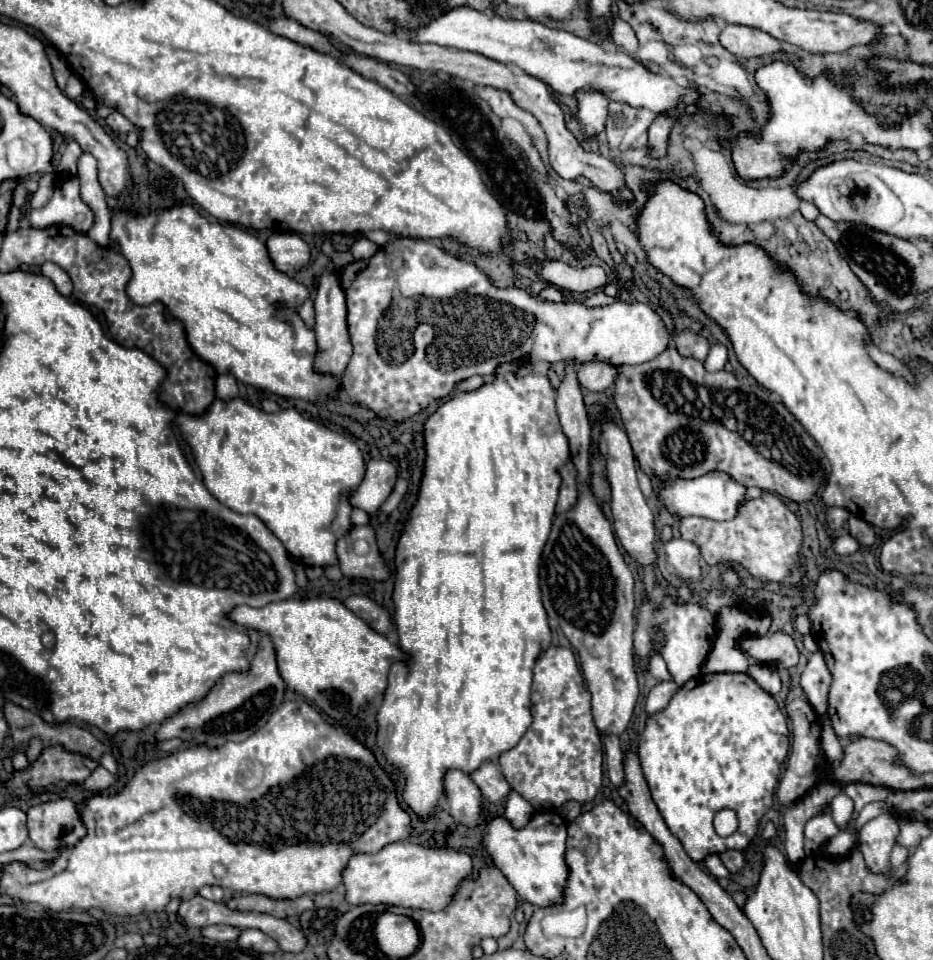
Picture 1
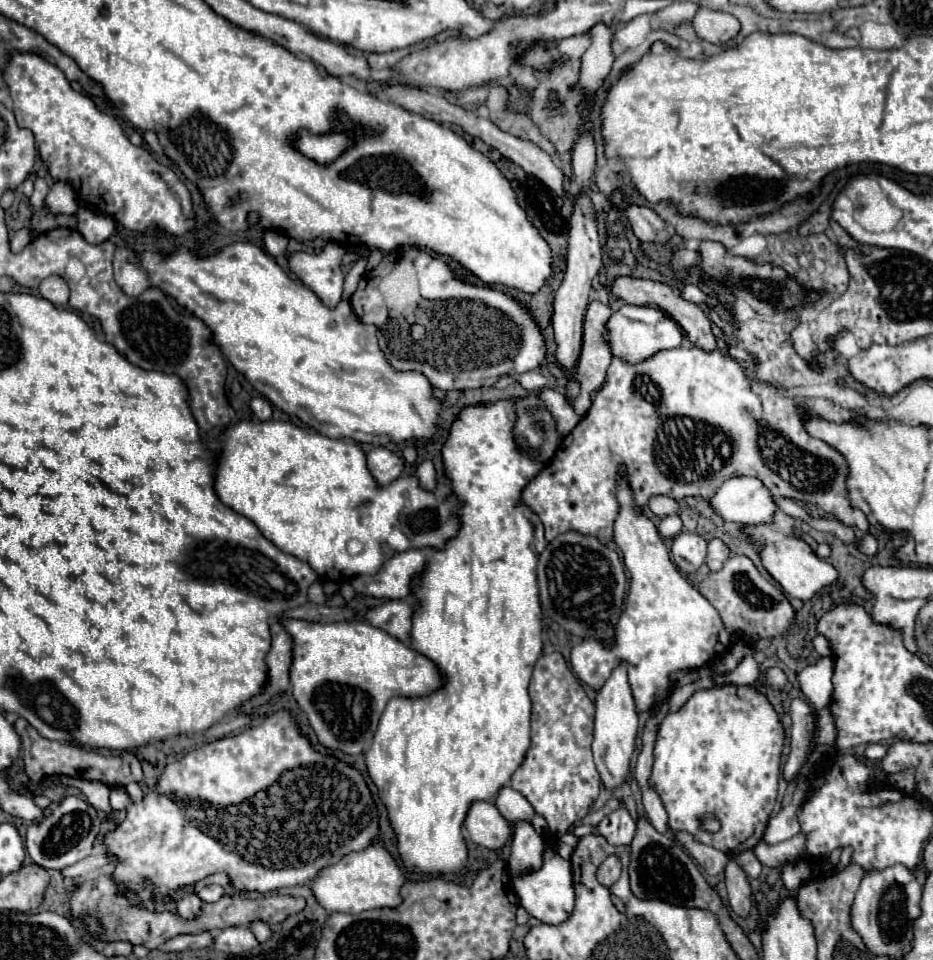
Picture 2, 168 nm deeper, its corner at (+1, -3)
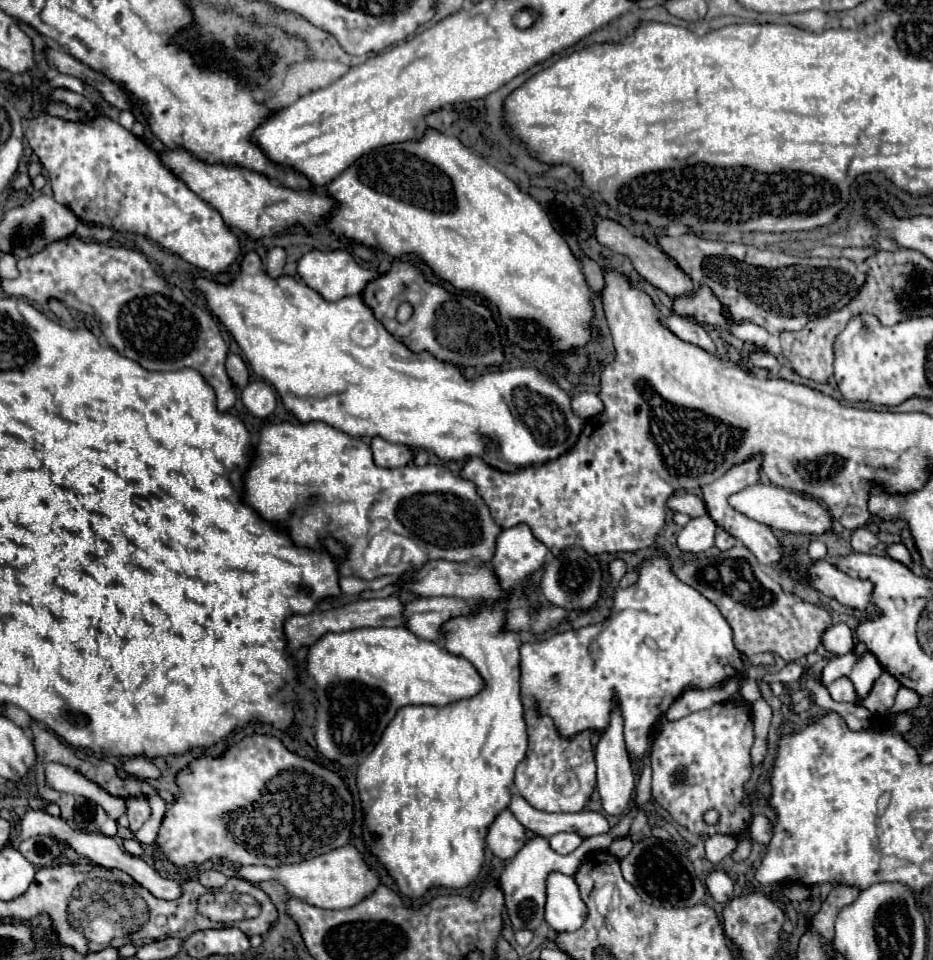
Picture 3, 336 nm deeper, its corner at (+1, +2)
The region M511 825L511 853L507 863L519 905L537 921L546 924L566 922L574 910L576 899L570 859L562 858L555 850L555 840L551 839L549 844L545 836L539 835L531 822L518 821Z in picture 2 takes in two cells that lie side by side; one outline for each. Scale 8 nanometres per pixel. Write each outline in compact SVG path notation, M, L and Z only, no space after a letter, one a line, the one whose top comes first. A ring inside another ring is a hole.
M518 821L511 825L508 872L510 875L519 875L538 869L543 863L545 836L539 835L528 821Z
M551 839L544 843L544 854L542 866L529 872L510 875L511 883L519 905L523 906L531 917L546 924L561 924L566 922L574 910L576 896L574 894L574 883L570 859L565 860L557 853L554 846L555 840Z

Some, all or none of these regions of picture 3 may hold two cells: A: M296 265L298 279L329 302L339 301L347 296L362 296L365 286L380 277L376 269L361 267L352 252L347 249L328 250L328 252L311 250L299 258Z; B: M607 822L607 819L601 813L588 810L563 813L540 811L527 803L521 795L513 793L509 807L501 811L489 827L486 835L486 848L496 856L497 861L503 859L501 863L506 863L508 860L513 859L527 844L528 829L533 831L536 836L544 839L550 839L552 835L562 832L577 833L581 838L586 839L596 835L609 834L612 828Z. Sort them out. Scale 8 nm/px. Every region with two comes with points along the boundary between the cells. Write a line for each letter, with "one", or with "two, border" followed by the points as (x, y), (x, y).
A: one
B: two, border (508, 808), (517, 819), (527, 829)

